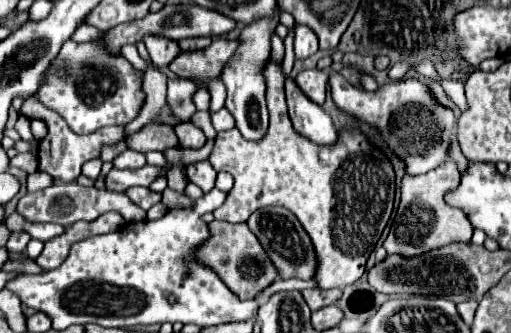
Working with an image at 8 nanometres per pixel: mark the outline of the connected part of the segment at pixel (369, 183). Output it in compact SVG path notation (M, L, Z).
M268 61L264 73L268 85L266 103L270 111L266 135L258 141L248 141L238 129L218 133L208 157L216 171L228 171L234 177L234 187L224 205L214 211L214 219L240 223L260 207L278 205L290 209L316 247L320 267L314 279L320 289L342 289L364 275L366 261L390 219L396 193L392 165L360 131L344 131L332 147L316 147L314 143L308 143L308 139L298 137L286 111L284 75L280 65Z

